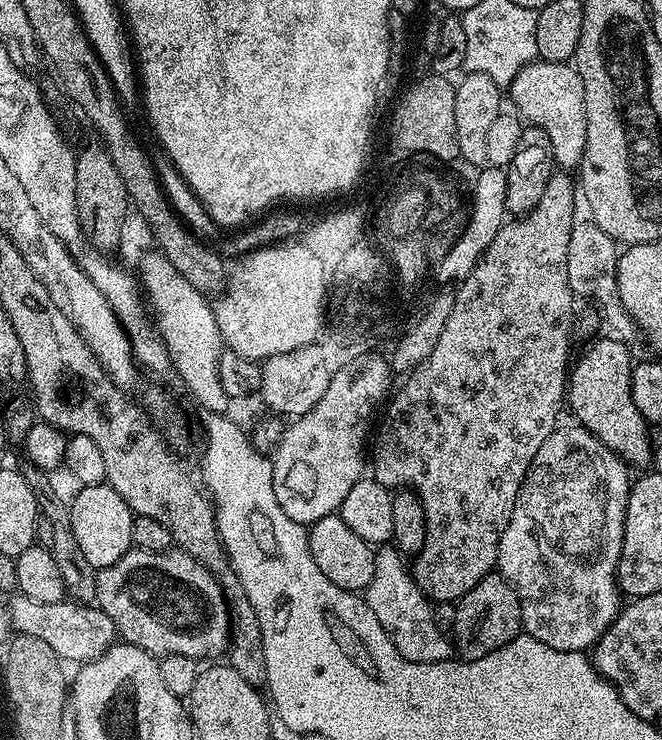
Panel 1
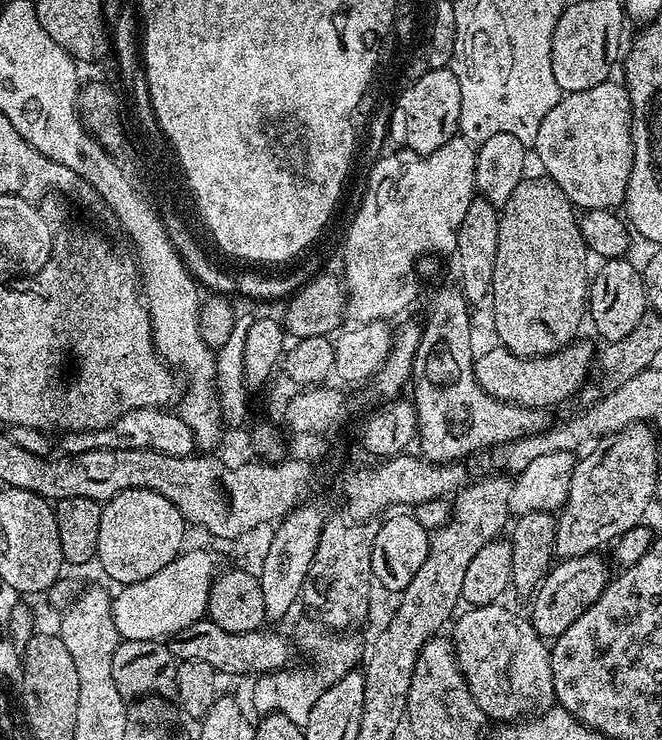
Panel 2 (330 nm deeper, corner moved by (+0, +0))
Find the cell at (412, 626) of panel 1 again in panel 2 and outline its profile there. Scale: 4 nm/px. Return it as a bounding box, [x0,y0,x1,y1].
[454,602,556,722]

